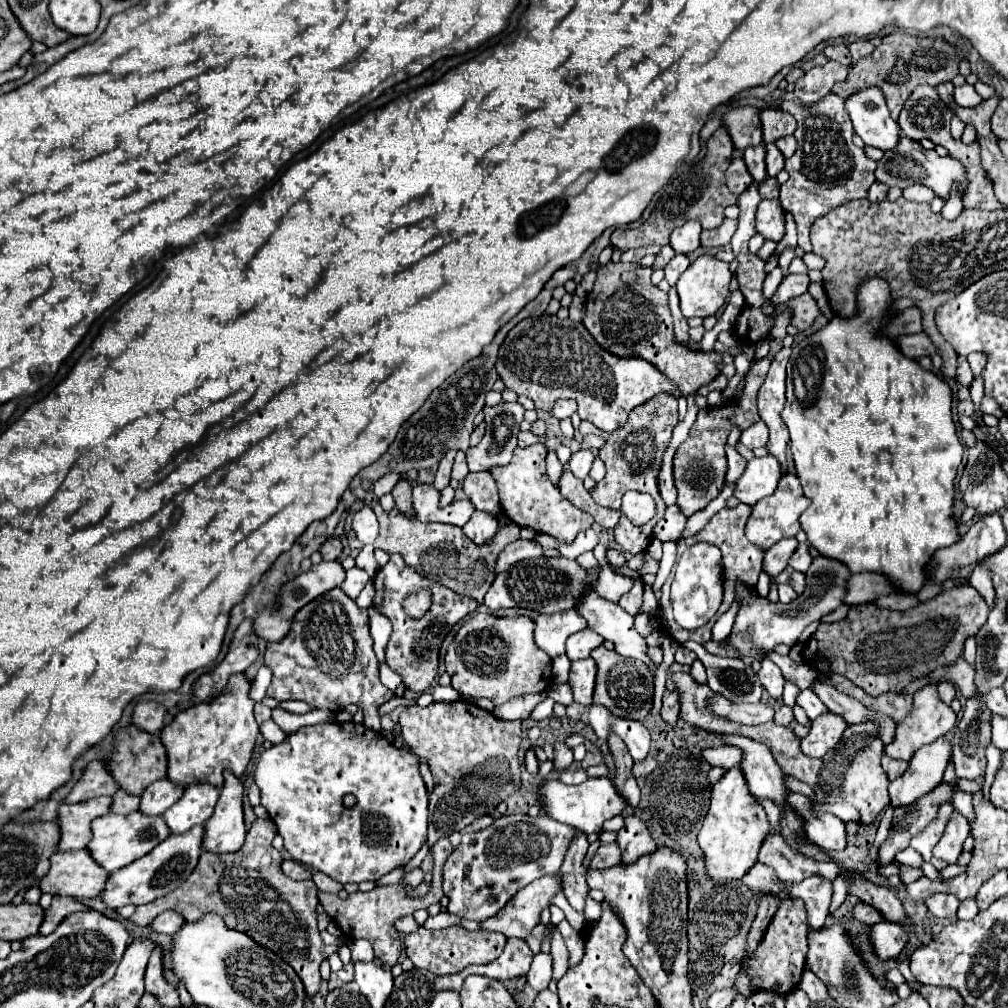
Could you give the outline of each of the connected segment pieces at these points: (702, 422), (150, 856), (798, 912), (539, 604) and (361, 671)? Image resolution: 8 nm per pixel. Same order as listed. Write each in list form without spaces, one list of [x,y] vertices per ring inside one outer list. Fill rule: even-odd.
[[[780,316],[776,320],[776,326],[770,334],[770,354],[762,360],[752,360],[752,366],[750,366],[750,372],[746,376],[746,386],[742,390],[742,396],[740,398],[732,398],[730,404],[724,404],[720,408],[704,408],[698,412],[698,418],[690,430],[690,436],[688,440],[684,440],[680,444],[680,448],[676,450],[676,456],[674,456],[674,480],[676,480],[676,488],[678,488],[678,506],[682,508],[682,512],[686,516],[692,516],[694,512],[698,510],[704,510],[716,496],[718,492],[722,490],[722,486],[726,484],[724,482],[724,476],[726,476],[726,452],[724,452],[724,446],[726,446],[726,438],[730,434],[730,430],[734,426],[738,426],[740,430],[746,430],[748,426],[752,426],[754,422],[760,420],[758,416],[758,408],[756,408],[756,394],[766,378],[766,372],[768,372],[768,366],[772,362],[772,356],[776,352],[780,352],[782,348],[782,338],[786,336],[786,328],[788,328],[788,316]]]
[[[194,826],[194,830],[172,834],[164,842],[160,842],[152,852],[142,856],[140,860],[110,874],[104,894],[102,894],[106,906],[110,908],[122,908],[126,904],[140,906],[140,904],[148,904],[176,890],[192,874],[194,866],[198,864],[200,850],[202,850],[202,838],[204,838],[204,826]]]
[[[798,898],[782,900],[778,912],[770,920],[770,930],[766,930],[766,938],[762,938],[762,946],[754,950],[754,958],[742,958],[740,962],[740,970],[748,972],[752,978],[750,982],[754,992],[766,990],[786,996],[798,988],[798,982],[806,966],[806,950],[808,950],[806,934],[808,934],[808,922],[804,902]]]
[[[532,558],[528,562],[518,562],[510,570],[496,576],[494,584],[484,596],[484,604],[490,610],[500,608],[528,608],[538,610],[542,614],[560,612],[566,608],[572,608],[578,600],[578,596],[586,590],[586,586],[592,582],[592,578],[574,562],[568,558]]]
[[[340,588],[298,610],[290,632],[280,642],[266,644],[264,664],[274,672],[266,694],[276,700],[302,700],[330,712],[340,712],[346,704],[358,704],[370,720],[376,718],[376,708],[394,696],[380,682],[378,658],[368,632],[368,612],[358,608]]]

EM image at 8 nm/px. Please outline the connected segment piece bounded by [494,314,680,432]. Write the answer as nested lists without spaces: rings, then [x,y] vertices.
[[[550,314],[518,322],[504,338],[494,366],[506,388],[534,400],[538,410],[550,412],[558,400],[574,398],[580,418],[596,424],[604,432],[622,428],[630,410],[658,392],[670,390],[672,396],[680,398],[674,382],[644,358],[618,358],[602,350],[582,322],[570,318],[560,320]]]

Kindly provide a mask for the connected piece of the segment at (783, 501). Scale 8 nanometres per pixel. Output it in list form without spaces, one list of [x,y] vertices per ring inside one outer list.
[[[784,474],[776,492],[762,498],[760,502],[756,502],[752,506],[752,514],[748,518],[746,524],[746,538],[750,542],[754,542],[756,546],[762,548],[762,552],[770,550],[770,546],[774,546],[776,542],[780,542],[782,538],[792,538],[800,532],[800,514],[810,506],[810,498],[804,496],[804,490],[800,486],[800,480],[796,474]]]

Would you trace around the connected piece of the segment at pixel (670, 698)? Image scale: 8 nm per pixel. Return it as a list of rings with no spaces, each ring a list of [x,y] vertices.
[[[666,688],[664,698],[662,698],[662,712],[660,714],[670,724],[674,724],[678,720],[678,716],[680,716],[680,700],[678,700],[678,694],[676,692],[670,692]]]

